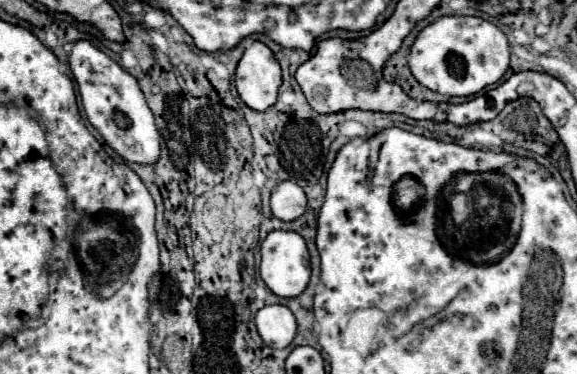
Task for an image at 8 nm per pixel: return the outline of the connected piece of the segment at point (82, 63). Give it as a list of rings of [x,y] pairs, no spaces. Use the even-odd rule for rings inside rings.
[[[80,39],[74,43],[68,63],[70,63],[70,71],[78,83],[86,117],[98,129],[98,133],[104,137],[104,141],[126,161],[154,163],[160,155],[160,133],[154,125],[154,115],[152,115],[150,107],[146,105],[146,99],[140,91],[138,81],[128,71],[124,71],[114,59],[110,59],[106,53],[102,53],[98,47],[94,47],[86,39]],[[114,109],[120,109],[124,115],[130,117],[128,127],[122,129],[114,123],[114,119],[112,119]]]

